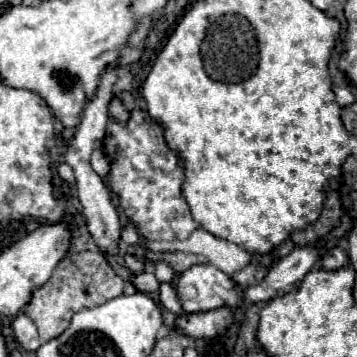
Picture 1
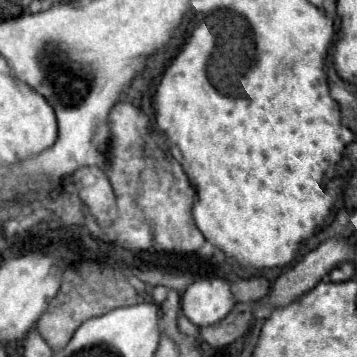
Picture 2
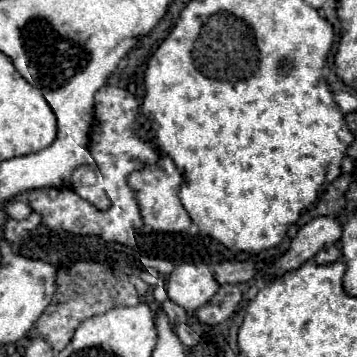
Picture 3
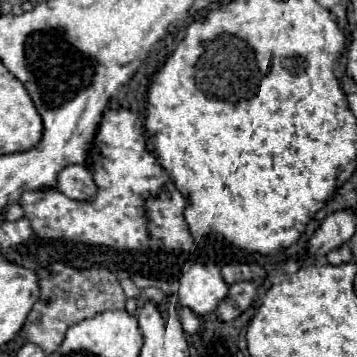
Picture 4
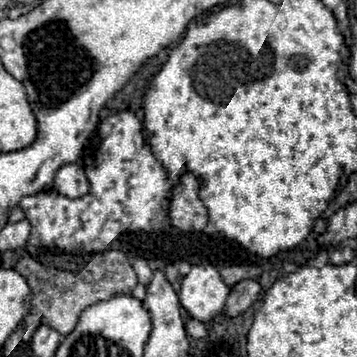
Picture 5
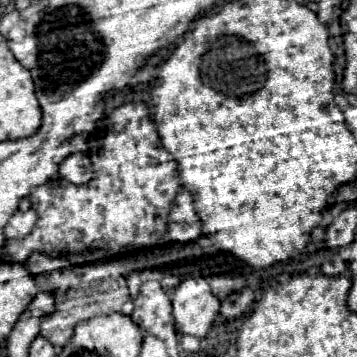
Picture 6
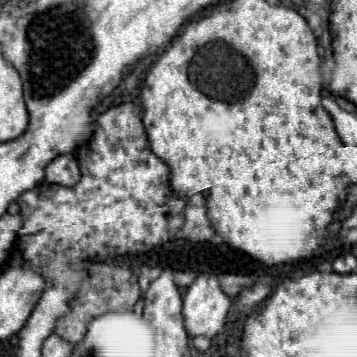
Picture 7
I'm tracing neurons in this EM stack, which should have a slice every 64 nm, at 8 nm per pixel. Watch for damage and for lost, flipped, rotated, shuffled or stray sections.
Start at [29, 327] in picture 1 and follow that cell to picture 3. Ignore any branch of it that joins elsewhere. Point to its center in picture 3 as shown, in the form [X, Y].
[39, 356]

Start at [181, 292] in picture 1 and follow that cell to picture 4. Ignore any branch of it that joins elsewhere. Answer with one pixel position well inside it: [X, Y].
[203, 288]

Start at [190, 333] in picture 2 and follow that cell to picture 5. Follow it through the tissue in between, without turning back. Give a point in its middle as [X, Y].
[196, 330]

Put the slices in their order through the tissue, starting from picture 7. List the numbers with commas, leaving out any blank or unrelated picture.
7, 6, 5, 4, 3, 2, 1

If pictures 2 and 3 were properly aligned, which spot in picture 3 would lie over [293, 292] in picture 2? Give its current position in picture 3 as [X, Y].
[279, 273]

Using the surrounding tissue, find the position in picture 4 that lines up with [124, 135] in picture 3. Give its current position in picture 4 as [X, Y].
[126, 154]

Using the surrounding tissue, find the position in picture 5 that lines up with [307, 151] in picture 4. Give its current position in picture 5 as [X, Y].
[309, 151]

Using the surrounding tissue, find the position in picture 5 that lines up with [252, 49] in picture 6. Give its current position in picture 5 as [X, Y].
[245, 59]

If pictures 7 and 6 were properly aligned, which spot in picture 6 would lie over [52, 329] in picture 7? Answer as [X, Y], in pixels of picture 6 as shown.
[40, 332]

